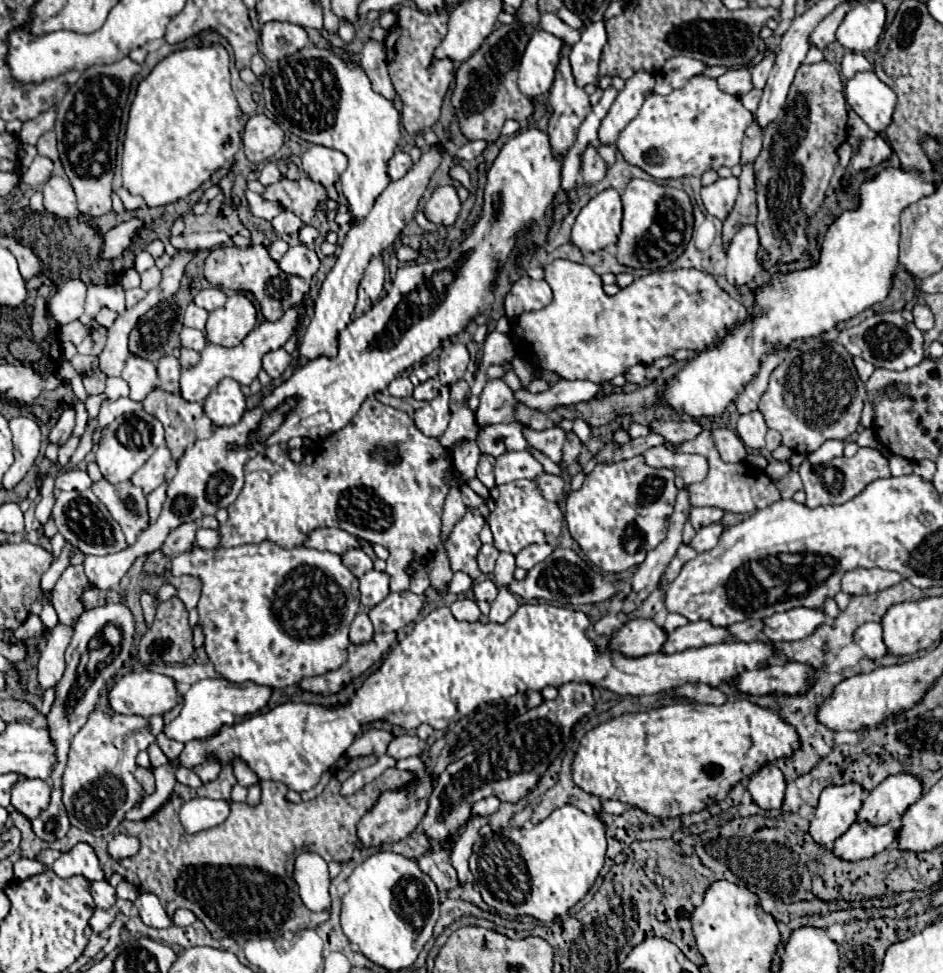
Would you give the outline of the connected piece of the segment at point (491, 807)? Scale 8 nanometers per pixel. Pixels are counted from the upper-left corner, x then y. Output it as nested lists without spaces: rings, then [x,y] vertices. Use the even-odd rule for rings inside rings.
[[[489,796],[489,798],[483,798],[483,800],[475,802],[471,806],[471,814],[473,816],[491,816],[497,808],[499,808],[499,800],[495,796]]]

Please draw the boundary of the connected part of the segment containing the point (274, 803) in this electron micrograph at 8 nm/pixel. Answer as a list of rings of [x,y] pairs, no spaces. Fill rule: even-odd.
[[[389,768],[377,780],[357,790],[353,796],[341,796],[341,782],[333,776],[317,798],[301,804],[289,804],[285,800],[285,784],[267,784],[267,796],[261,796],[261,802],[257,806],[231,800],[231,814],[223,824],[211,828],[211,832],[197,832],[191,836],[185,834],[179,822],[179,810],[183,802],[195,796],[209,796],[209,786],[203,784],[201,788],[193,790],[189,786],[177,784],[169,800],[155,812],[151,820],[125,820],[117,828],[119,834],[125,832],[139,836],[141,850],[131,860],[121,860],[113,864],[105,864],[106,858],[110,858],[107,840],[104,837],[91,836],[89,832],[79,832],[79,828],[69,828],[63,840],[45,842],[35,836],[35,832],[31,830],[31,822],[19,812],[9,814],[7,828],[11,828],[13,824],[21,830],[23,838],[17,856],[27,858],[33,858],[39,850],[45,848],[69,852],[77,842],[87,842],[97,852],[101,870],[105,872],[105,880],[109,880],[113,872],[121,874],[127,882],[135,884],[139,894],[155,894],[167,914],[175,914],[175,910],[179,908],[191,910],[217,940],[233,938],[239,942],[241,938],[247,940],[253,936],[277,938],[283,932],[317,928],[330,915],[330,910],[322,913],[311,912],[299,900],[295,880],[287,872],[293,854],[309,850],[319,852],[319,856],[327,862],[349,860],[357,844],[357,822],[371,810],[383,790],[399,788],[401,782],[411,780],[411,776],[415,774]]]

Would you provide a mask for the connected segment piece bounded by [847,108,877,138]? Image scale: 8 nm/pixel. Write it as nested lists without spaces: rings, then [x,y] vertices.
[[[849,108],[847,134],[849,134],[849,136],[857,136],[857,138],[863,138],[863,136],[877,136],[867,124],[863,124],[863,120],[859,120],[859,116],[857,116],[851,108]]]

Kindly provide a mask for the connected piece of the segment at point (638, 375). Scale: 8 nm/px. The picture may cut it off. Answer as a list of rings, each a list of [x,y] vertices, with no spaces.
[[[637,364],[637,366],[629,368],[629,370],[625,372],[625,378],[627,378],[627,382],[633,382],[633,384],[643,384],[643,382],[645,382],[645,366]]]

